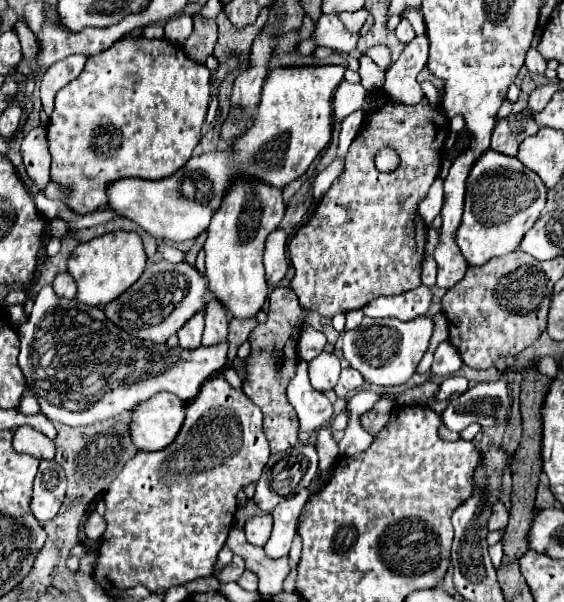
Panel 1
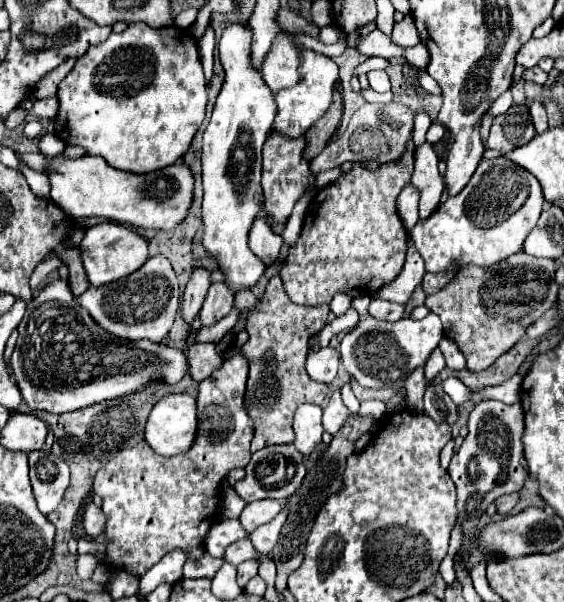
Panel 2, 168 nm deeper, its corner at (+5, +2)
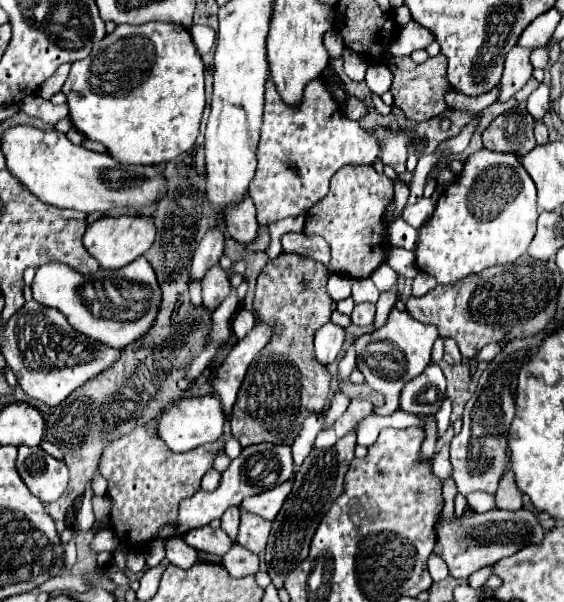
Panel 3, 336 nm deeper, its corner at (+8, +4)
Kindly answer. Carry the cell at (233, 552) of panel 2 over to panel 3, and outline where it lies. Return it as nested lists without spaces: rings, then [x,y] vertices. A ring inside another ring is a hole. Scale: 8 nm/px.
[[[202,526],[202,528],[194,528],[194,530],[188,530],[182,540],[196,548],[196,550],[204,550],[204,552],[210,552],[210,554],[218,554],[218,556],[224,556],[232,542],[230,538],[226,536],[226,532],[222,528],[210,528],[210,526]]]

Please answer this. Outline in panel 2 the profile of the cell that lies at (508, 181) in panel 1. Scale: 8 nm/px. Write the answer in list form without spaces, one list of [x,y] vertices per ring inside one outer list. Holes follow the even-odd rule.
[[[499,158],[499,162],[481,160],[469,184],[455,198],[449,198],[447,202],[443,202],[435,210],[435,214],[431,214],[425,220],[419,220],[415,228],[411,230],[411,238],[417,252],[425,260],[427,272],[447,270],[453,262],[459,266],[465,266],[465,264],[493,266],[523,248],[527,234],[533,230],[533,226],[539,220],[543,202],[545,202],[543,192],[539,190],[539,182],[535,182],[533,174],[527,174],[527,170],[523,170],[521,166],[515,166],[515,162],[509,162],[507,158]]]

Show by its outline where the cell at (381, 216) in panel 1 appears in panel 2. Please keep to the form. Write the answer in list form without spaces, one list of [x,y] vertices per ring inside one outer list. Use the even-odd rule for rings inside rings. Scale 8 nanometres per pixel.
[[[409,140],[399,162],[383,164],[379,170],[355,164],[311,200],[301,236],[289,248],[279,272],[295,304],[331,304],[339,292],[351,298],[375,296],[399,276],[407,254],[407,230],[397,214],[397,196],[411,182],[413,166],[415,146]]]

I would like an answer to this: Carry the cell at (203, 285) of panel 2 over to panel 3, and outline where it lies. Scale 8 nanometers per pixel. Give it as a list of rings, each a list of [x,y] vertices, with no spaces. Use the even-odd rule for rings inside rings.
[[[218,226],[210,228],[206,232],[206,236],[200,240],[200,246],[194,252],[190,276],[202,280],[202,276],[206,274],[206,270],[212,268],[214,264],[218,264],[220,256],[224,254],[224,244],[226,244],[226,238],[224,238],[222,230]]]

